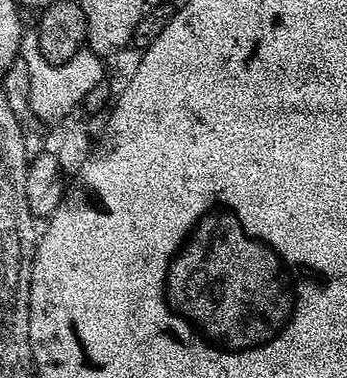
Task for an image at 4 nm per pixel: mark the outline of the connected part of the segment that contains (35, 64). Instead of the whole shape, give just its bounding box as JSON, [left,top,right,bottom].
[20,29,105,125]

